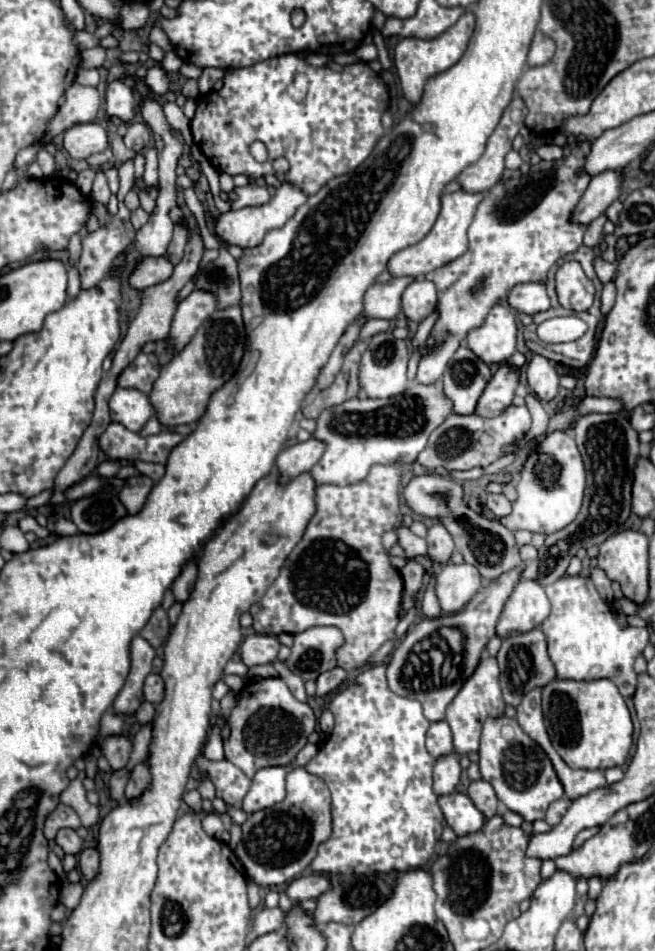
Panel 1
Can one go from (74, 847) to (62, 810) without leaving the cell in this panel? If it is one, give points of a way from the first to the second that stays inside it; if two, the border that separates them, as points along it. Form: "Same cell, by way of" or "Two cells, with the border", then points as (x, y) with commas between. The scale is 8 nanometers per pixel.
Two cells, with the border (55, 839), (55, 837), (58, 835), (58, 832), (60, 830), (63, 830), (64, 828), (71, 828), (72, 830), (76, 831)

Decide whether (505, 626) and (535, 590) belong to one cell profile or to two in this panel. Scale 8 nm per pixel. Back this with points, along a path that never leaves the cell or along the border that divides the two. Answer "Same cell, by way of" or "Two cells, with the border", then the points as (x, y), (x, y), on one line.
Same cell, by way of (519, 600)

